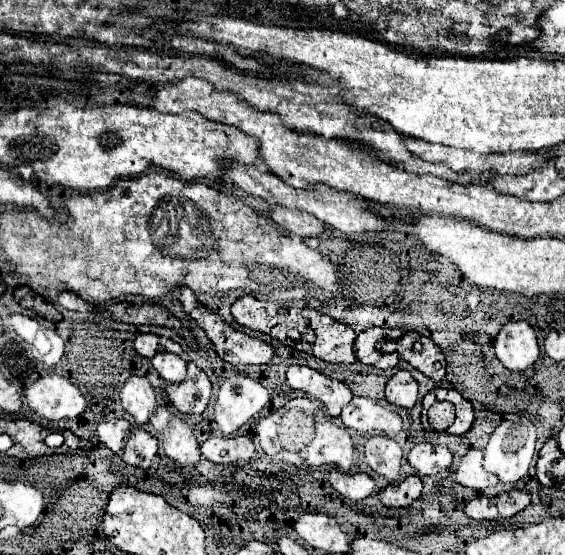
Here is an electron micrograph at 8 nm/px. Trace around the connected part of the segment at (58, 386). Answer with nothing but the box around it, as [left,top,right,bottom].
[25,376,87,420]

